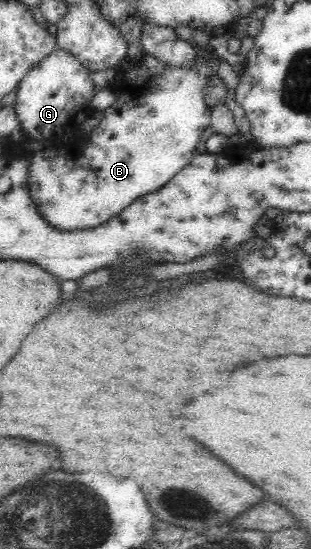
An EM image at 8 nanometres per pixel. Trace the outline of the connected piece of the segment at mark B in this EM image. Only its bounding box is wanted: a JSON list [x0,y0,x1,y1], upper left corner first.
[27,51,213,232]

